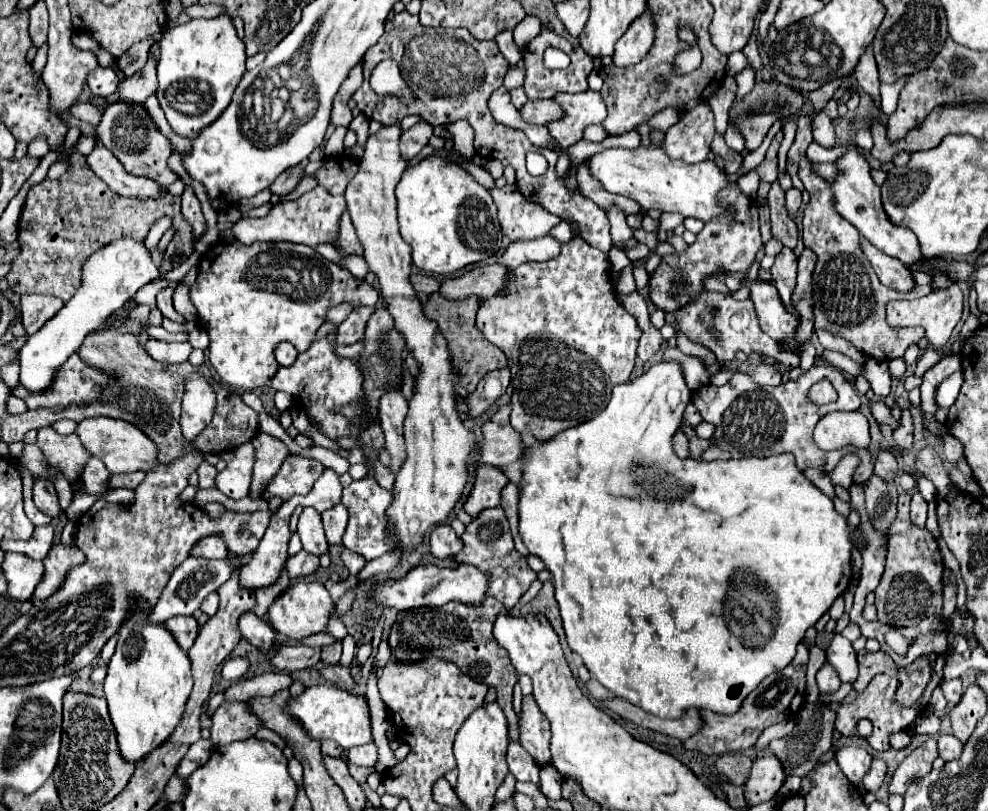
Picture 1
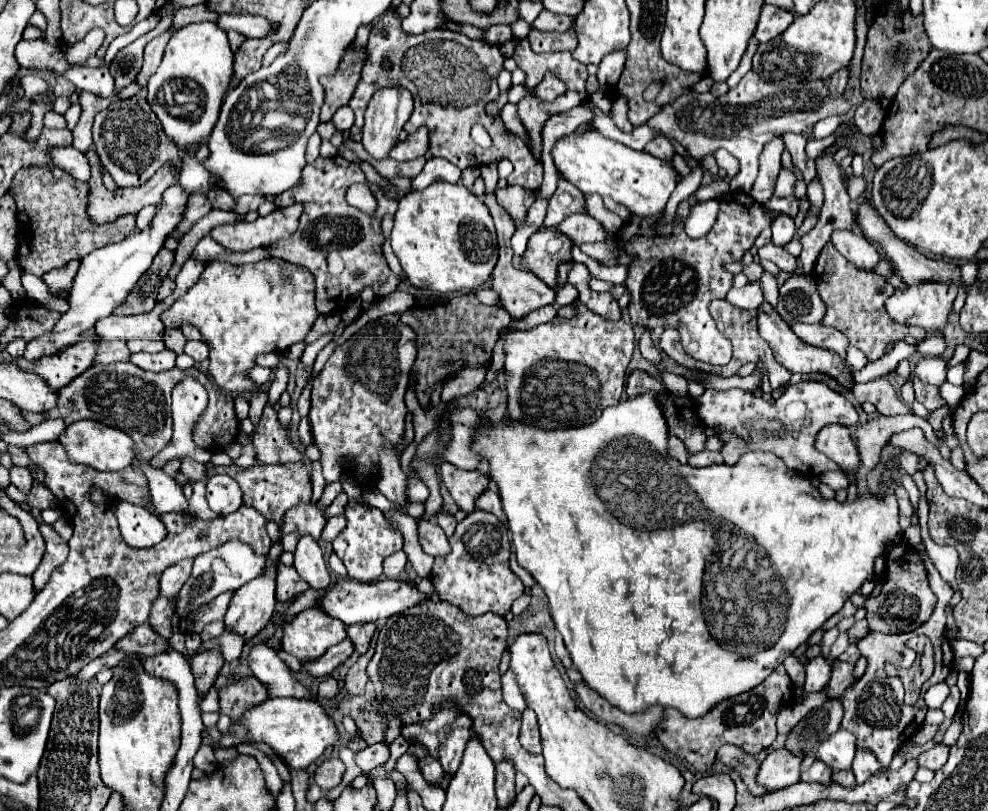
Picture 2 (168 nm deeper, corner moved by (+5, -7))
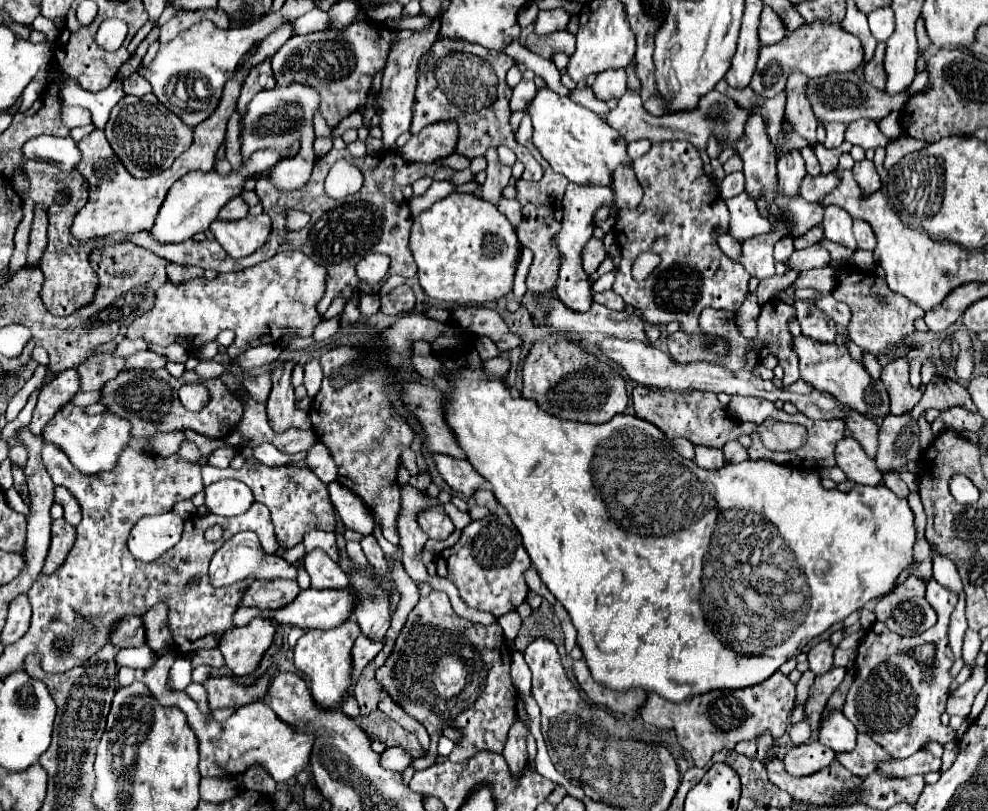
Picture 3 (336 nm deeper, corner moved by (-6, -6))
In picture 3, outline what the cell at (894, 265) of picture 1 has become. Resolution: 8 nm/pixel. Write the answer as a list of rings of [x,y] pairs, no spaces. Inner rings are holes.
[[[828,205],[824,209],[822,225],[824,225],[824,237],[826,239],[836,241],[836,243],[840,243],[852,251],[858,249],[854,235],[852,235],[852,219],[850,219],[848,211],[844,211],[838,205]]]

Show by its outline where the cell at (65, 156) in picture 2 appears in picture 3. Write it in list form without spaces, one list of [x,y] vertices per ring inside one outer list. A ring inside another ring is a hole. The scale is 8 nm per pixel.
[[[34,137],[30,139],[30,143],[26,143],[24,155],[26,159],[54,163],[62,171],[74,171],[76,165],[82,161],[78,143],[72,137]]]

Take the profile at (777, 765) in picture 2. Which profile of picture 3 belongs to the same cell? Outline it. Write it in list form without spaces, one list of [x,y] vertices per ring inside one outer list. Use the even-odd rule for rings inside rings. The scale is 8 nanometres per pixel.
[[[812,741],[812,743],[790,747],[782,761],[784,761],[784,769],[788,775],[806,777],[806,775],[812,775],[814,771],[828,767],[834,759],[836,759],[834,751],[830,751],[826,745],[818,741]]]

